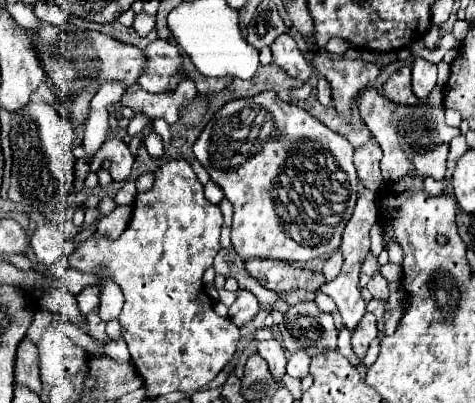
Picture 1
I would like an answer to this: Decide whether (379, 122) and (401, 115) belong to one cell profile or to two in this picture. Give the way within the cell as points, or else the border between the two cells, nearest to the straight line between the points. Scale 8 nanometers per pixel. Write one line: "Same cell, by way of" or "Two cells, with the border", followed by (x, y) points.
Same cell, by way of (390, 118)

